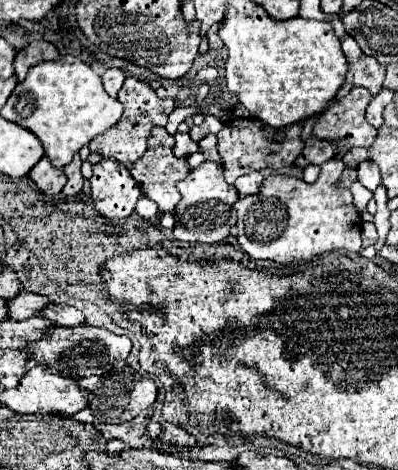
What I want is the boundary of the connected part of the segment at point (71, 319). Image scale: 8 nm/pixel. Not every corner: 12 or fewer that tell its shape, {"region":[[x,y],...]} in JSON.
{"region":[[47,305],[41,317],[57,327],[83,323],[81,311],[69,305]]}

